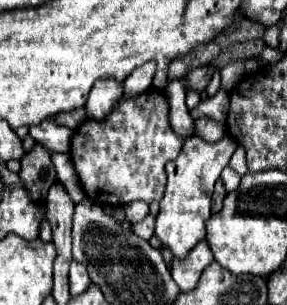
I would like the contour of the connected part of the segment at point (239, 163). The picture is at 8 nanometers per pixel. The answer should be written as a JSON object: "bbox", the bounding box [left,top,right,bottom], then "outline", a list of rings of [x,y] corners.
{"bbox":[229,146,247,176],"outline":[[[237,146],[235,154],[231,156],[231,162],[229,162],[229,166],[231,166],[233,170],[237,170],[241,176],[247,172],[247,164],[245,164],[245,150],[243,150],[241,146]]]}

